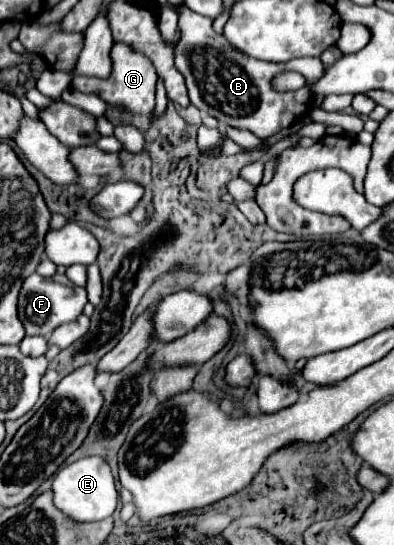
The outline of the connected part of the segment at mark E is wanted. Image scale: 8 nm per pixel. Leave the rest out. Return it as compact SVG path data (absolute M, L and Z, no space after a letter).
M99 456L81 458L77 462L61 468L53 480L51 492L53 492L55 508L63 516L67 516L75 522L97 522L97 520L109 518L117 506L117 490L115 490L113 474L109 470L107 462L101 460Z

